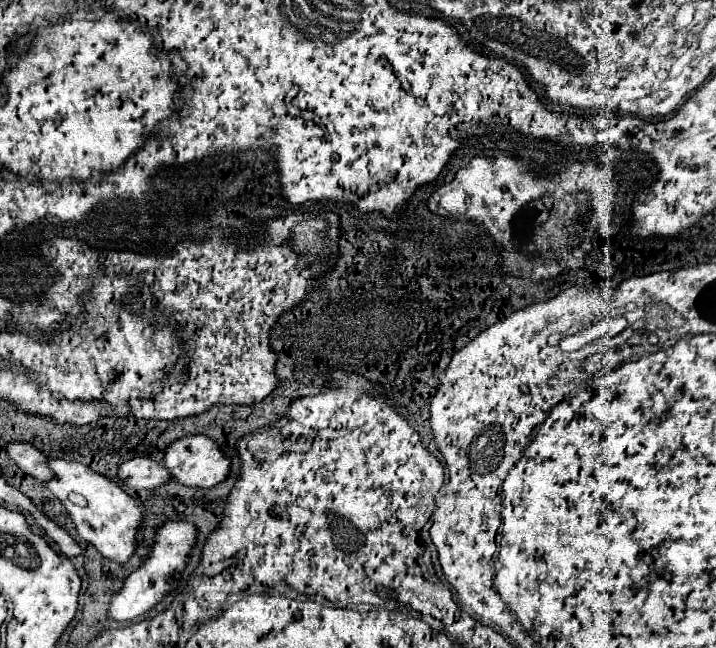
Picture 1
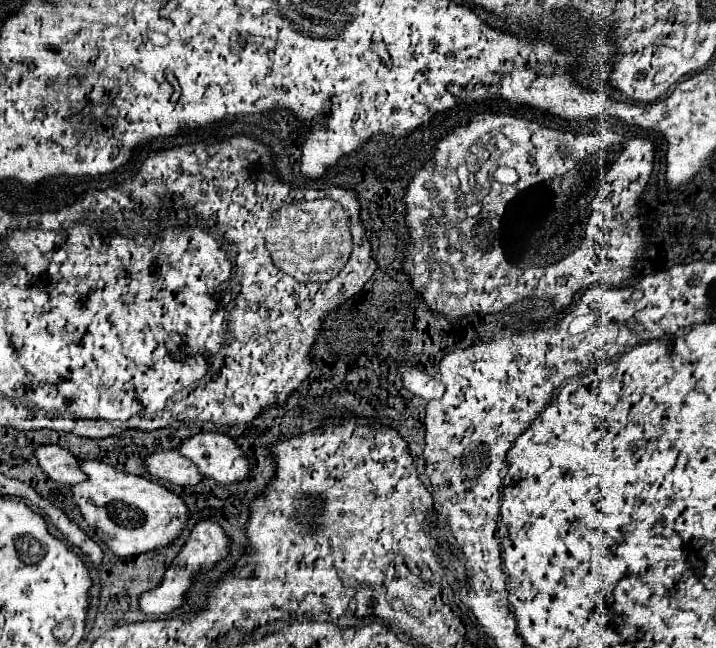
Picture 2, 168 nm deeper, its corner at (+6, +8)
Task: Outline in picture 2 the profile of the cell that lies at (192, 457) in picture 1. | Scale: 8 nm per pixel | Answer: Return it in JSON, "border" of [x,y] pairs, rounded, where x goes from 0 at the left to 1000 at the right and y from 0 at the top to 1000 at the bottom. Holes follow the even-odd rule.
{"border":[[[277,667],[254,682],[246,694],[271,713],[285,738],[296,738],[307,747],[341,741],[349,728],[344,704],[318,670]]]}

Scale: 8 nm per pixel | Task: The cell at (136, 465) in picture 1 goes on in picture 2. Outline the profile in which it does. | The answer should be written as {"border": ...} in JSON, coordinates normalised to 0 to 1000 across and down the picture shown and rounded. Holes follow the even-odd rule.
{"border":[[[246,694],[215,698],[201,707],[198,719],[209,735],[235,741],[235,744],[251,747],[251,750],[268,750],[282,741],[274,719],[265,710],[260,710],[257,704],[251,704]]]}

